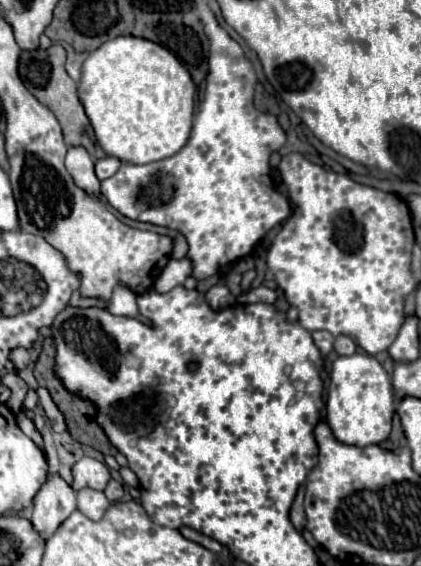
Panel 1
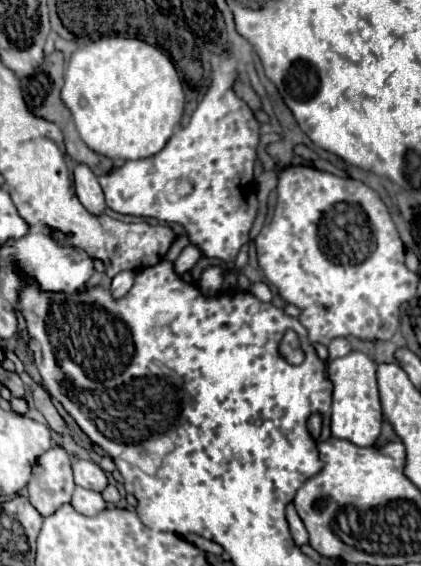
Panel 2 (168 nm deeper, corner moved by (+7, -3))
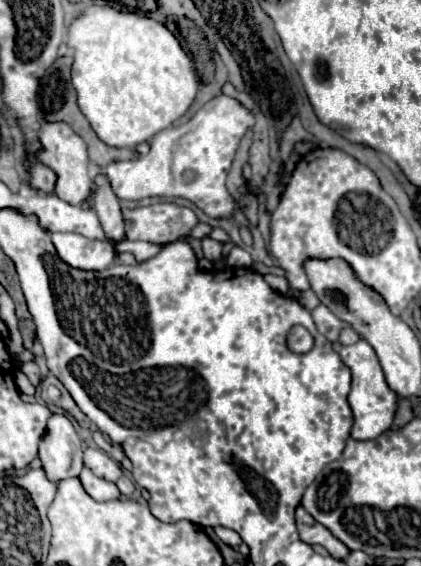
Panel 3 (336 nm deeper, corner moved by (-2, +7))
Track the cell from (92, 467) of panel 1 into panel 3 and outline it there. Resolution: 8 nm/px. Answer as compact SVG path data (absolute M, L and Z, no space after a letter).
M86 448L84 450L84 466L90 468L98 478L116 482L122 476L122 468L118 462L114 462L108 454L104 454L98 448Z

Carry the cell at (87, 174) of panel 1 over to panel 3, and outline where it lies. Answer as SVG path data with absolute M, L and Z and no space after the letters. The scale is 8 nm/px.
M98 172L94 178L94 198L92 206L100 218L100 224L110 240L122 240L124 238L124 220L120 212L120 204L116 194L112 192L112 186L108 184L104 172Z

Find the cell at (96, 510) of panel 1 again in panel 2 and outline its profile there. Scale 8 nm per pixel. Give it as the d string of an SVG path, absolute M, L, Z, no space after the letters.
M75 488L73 492L73 498L71 498L71 506L79 512L79 514L85 514L85 516L95 516L99 514L107 502L103 500L103 496L95 490L87 490L87 488Z

